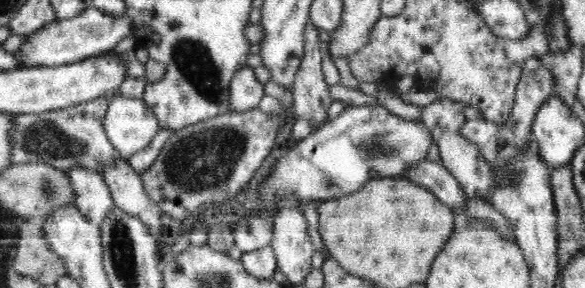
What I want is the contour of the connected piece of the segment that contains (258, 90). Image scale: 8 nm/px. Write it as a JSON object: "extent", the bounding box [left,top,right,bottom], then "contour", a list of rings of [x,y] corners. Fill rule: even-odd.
{"extent":[230,66,264,111],"contour":[[[245,66],[234,74],[230,82],[230,111],[256,108],[264,95],[264,85],[254,75],[254,69]]]}

